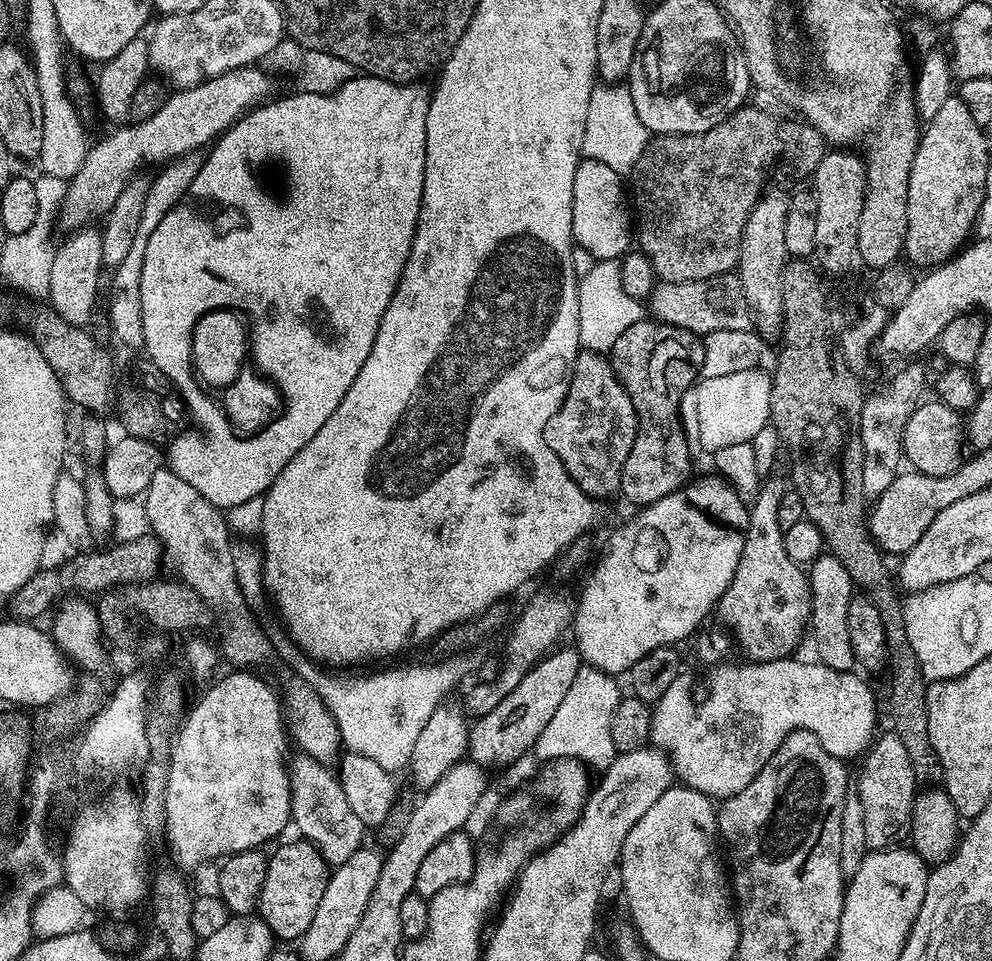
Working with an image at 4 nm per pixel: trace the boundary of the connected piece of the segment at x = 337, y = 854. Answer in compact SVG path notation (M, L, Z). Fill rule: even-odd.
M299 753L290 766L291 812L292 824L303 839L311 841L319 848L324 860L336 867L346 862L351 854L362 846L365 841L366 827L358 815L354 813L346 794L340 784L339 777L331 767L316 761L305 753ZM332 771L332 772L331 772Z

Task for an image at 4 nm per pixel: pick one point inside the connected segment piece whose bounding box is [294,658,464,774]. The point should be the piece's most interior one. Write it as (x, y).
(380, 717)

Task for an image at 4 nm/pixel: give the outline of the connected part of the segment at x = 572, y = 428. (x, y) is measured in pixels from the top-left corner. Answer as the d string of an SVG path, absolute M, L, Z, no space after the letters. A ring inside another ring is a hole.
M581 350L572 367L572 377L562 406L546 422L546 446L558 454L573 484L593 498L616 496L620 491L622 470L636 441L638 421L634 402L603 352Z

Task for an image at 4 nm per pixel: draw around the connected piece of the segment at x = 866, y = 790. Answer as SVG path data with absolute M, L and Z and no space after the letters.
M892 730L886 732L885 736L880 734L875 737L867 753L868 765L860 776L858 789L866 826L866 842L872 850L895 848L909 839L912 830L912 807L918 795L918 781L901 739Z

